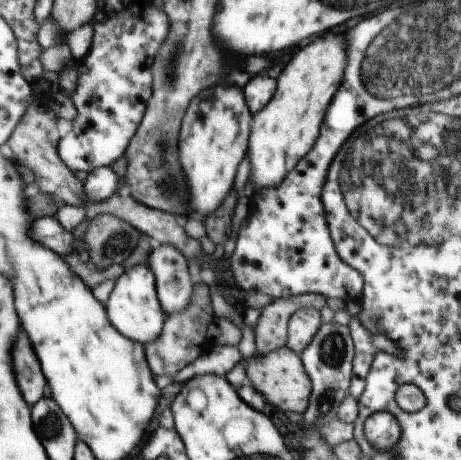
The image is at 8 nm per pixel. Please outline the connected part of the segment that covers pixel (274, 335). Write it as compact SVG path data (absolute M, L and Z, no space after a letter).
M307 294L299 298L283 297L267 303L260 310L257 324L253 327L257 354L266 355L268 352L286 346L289 322L294 312L307 306L320 311L325 305L326 298L315 294Z

